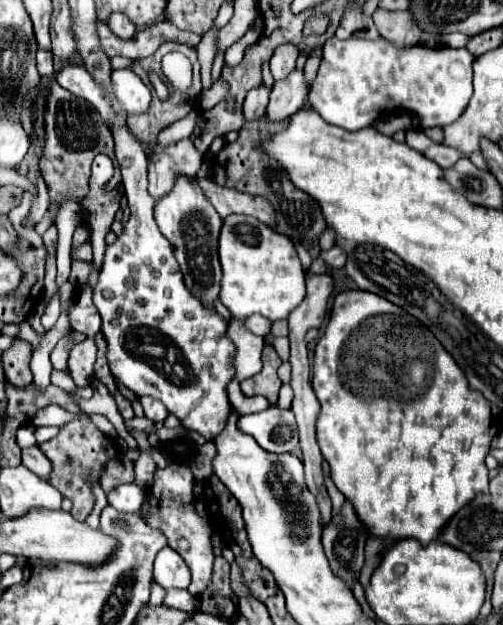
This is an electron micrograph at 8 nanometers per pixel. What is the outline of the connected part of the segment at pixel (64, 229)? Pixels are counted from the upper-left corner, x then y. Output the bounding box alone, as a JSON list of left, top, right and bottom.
[56,201,82,285]

